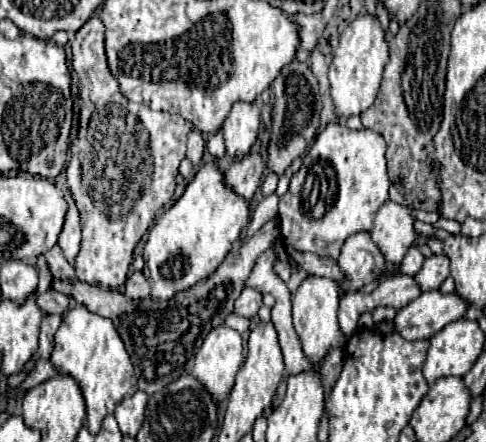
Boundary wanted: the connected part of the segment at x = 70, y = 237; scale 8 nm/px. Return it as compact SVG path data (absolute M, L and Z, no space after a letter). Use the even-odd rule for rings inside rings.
M67 194L67 202L69 202L69 212L67 212L65 226L63 226L63 232L59 234L57 244L61 246L67 262L73 266L75 258L79 254L79 248L81 248L81 222L79 222L79 214L77 214L77 208L75 208L71 194Z

